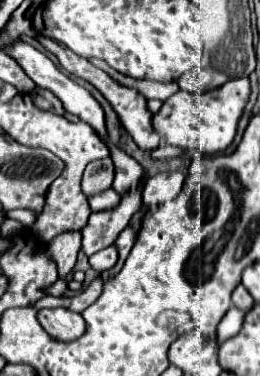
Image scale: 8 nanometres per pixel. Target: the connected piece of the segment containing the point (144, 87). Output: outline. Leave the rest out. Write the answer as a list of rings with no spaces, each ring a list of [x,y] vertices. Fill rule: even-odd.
[[[91,57],[89,61],[91,61],[95,67],[107,71],[109,77],[113,77],[113,79],[119,81],[119,83],[123,83],[125,87],[137,89],[137,91],[143,93],[143,97],[147,97],[147,99],[161,99],[161,101],[165,101],[167,97],[171,97],[173,93],[179,91],[177,83],[157,83],[157,81],[145,81],[145,79],[131,79],[131,77],[127,77],[127,75],[117,73],[115,69],[111,69],[111,67],[109,67],[105,61],[101,61],[101,59]]]

